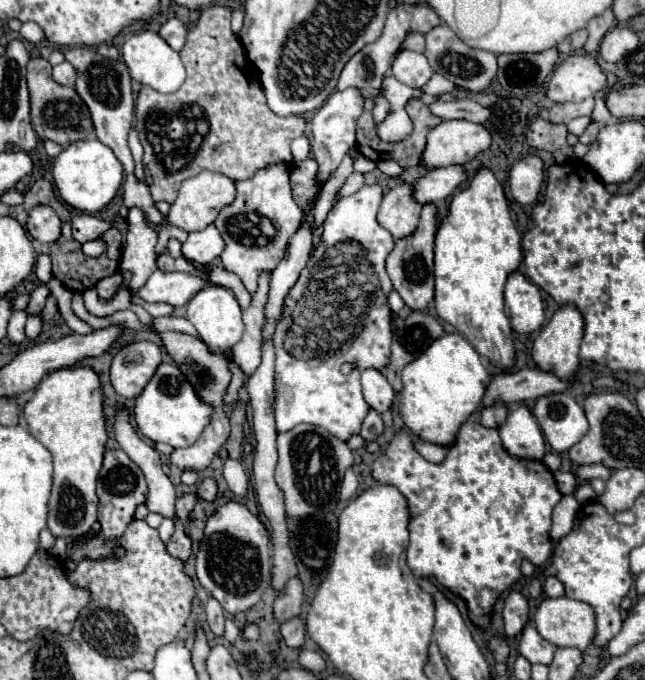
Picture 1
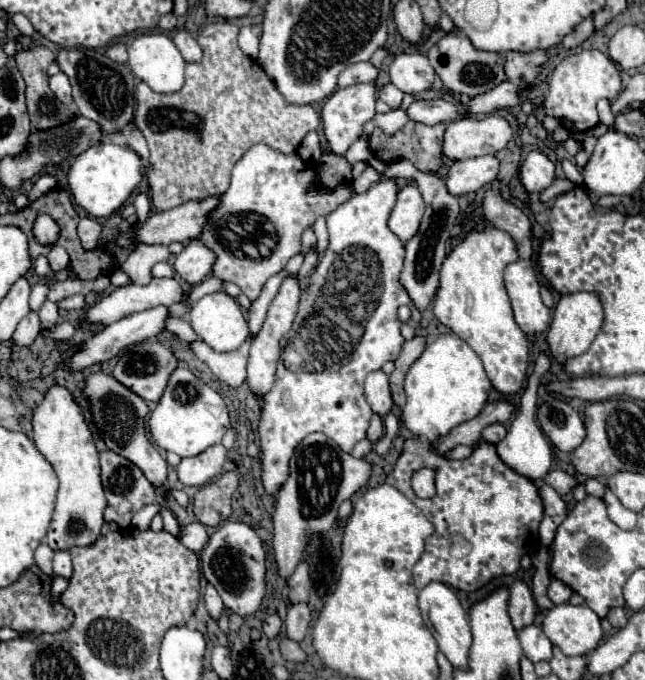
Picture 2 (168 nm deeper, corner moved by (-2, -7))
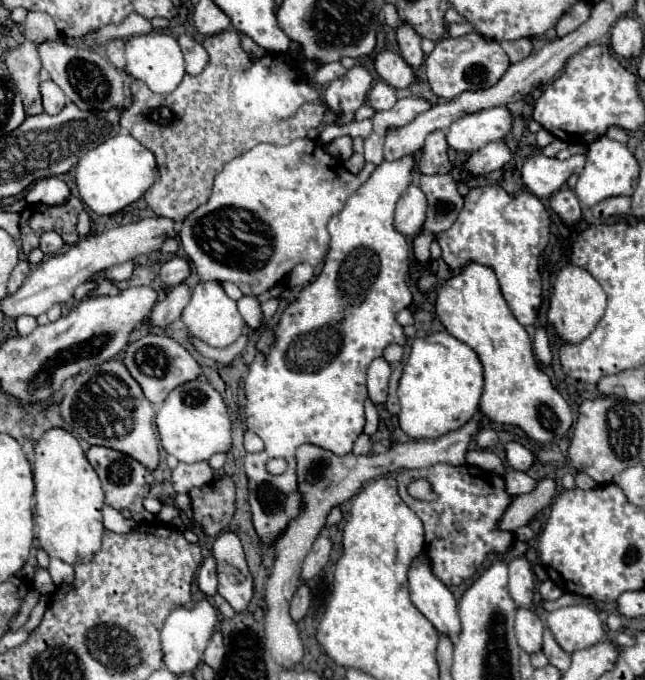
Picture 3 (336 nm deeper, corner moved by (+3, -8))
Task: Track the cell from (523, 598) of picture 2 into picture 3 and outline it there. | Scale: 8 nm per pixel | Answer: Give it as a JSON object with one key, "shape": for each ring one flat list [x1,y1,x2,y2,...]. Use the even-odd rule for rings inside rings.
{"shape":[[525,556,515,558,509,562,509,594,519,608,531,608,533,592,535,590,535,576,531,564]]}

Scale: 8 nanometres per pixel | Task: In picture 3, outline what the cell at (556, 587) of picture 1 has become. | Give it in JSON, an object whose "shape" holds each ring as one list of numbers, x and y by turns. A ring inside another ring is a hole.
{"shape":[[545,580,545,582,541,584,539,592,541,592,541,598,543,598,543,600,557,600,557,598,563,594,561,588,559,588,555,582,551,582,551,580]]}

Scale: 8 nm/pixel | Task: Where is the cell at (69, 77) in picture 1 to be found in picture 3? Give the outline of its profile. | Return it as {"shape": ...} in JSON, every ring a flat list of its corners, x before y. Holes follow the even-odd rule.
{"shape":[[53,80,41,82,41,96,43,96,43,108,47,114,57,114,67,104,67,96]]}

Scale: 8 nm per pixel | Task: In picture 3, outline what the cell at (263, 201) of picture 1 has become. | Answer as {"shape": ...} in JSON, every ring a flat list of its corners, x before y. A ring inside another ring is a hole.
{"shape":[[361,120,347,126,329,124,323,128,321,138,317,140,301,138,293,140,287,146,257,144,249,152,225,164,225,168,215,176,213,194,209,202,193,210,183,220,179,230,181,248,193,262,203,282,229,280,237,284,245,296,259,296,269,288,273,288,279,280,283,280,295,264,307,262,311,266,317,266,323,260,329,248,329,232,327,232,329,218,341,212,341,208,347,202,347,196,351,196,377,168,375,164,365,164,365,168,359,174,351,174,337,158,329,156,323,150,323,144,341,134,367,138,371,134,371,120]]}

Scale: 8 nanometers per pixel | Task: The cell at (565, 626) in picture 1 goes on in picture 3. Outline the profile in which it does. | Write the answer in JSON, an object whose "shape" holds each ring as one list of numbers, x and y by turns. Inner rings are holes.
{"shape":[[583,604,565,606,555,612,549,612,547,626,553,632,557,644,567,654,597,644,605,634,599,614]]}

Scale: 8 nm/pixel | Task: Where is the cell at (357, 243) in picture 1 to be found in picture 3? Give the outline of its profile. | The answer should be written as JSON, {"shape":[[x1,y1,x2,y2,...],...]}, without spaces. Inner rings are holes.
{"shape":[[405,156,397,162,383,162,371,174,371,178,347,200,345,208,335,214,327,228,331,234,329,252,325,256,319,276,315,276,299,296,283,310,281,320,275,328,277,342,267,358,255,356,249,374,245,376,245,414,247,430,255,432,263,442,265,450,245,456,245,472,249,478,249,506,253,514,253,524,263,542,273,542,277,532,297,516,297,478,295,478,295,450,299,444,311,442,337,456,349,454,353,442,363,432,365,414,363,402,367,398,365,372,367,366,383,356,389,344,407,344,403,328,397,324,395,314,401,308,411,306,411,290,405,282,409,272,409,244,393,228,395,204,411,184,413,156],[269,458,285,458,287,470,281,476,273,476,265,470]]}

